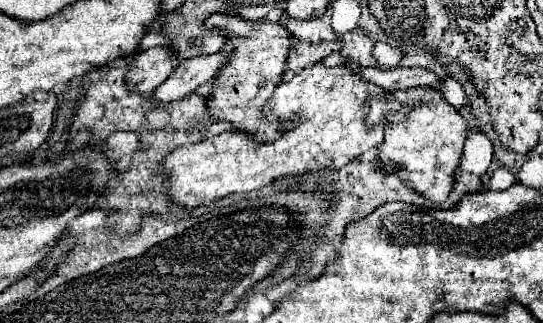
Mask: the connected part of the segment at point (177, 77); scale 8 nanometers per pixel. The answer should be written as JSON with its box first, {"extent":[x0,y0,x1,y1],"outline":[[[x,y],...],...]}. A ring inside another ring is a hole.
{"extent":[150,53,226,105],"outline":[[[224,53],[184,59],[176,65],[172,75],[150,97],[164,105],[172,103],[172,101],[180,101],[180,99],[188,97],[190,93],[194,93],[194,89],[198,89],[206,81],[214,79],[214,75],[218,73],[218,67],[222,67],[222,63],[226,63]]]}

